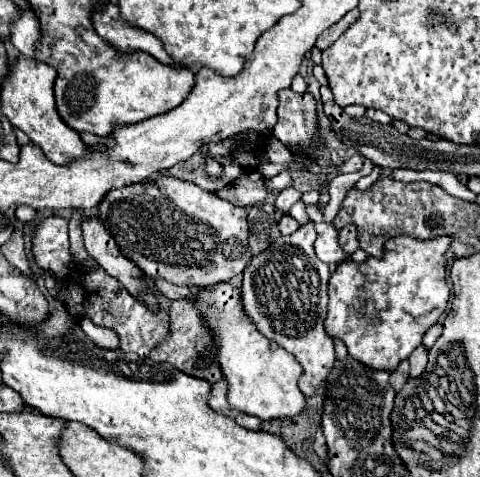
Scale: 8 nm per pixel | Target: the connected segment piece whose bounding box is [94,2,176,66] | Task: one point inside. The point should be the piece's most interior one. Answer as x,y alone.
109,25

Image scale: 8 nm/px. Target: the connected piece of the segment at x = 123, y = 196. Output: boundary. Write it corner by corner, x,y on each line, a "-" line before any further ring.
160,176
154,184
124,186
112,190
98,210
98,218
118,242
122,254
150,278
164,278
194,290
228,282
232,276
242,274
252,258
246,210
216,198
192,182

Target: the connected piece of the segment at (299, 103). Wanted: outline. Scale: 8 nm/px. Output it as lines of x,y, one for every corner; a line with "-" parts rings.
292,88
278,92
278,122
272,136
308,156
308,148
318,140
316,100
312,94
298,94

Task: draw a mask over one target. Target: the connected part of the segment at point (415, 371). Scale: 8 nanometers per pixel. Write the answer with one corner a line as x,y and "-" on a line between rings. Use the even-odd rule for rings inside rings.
420,346
416,348
412,354
410,354
410,378
418,378
424,368
426,368
426,362
428,362
428,350
426,346

